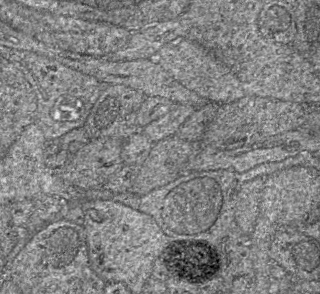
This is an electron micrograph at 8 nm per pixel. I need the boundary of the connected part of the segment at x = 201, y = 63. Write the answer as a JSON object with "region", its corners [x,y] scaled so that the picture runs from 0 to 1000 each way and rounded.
{"region":[[[559,133],[525,146],[497,170],[484,201],[547,272],[650,347],[706,354],[769,327],[734,248],[616,143]]]}

